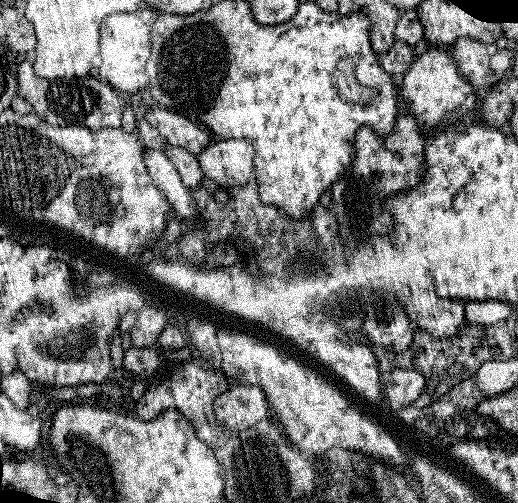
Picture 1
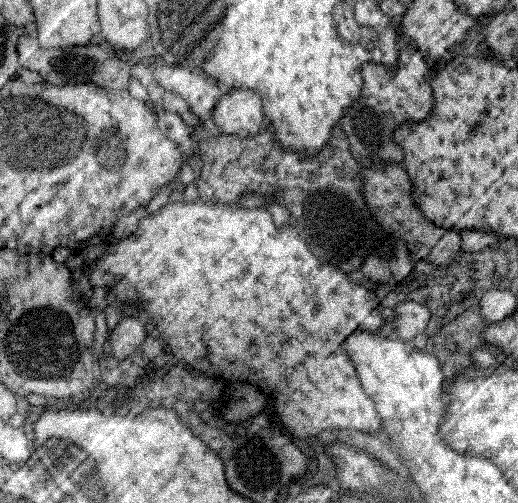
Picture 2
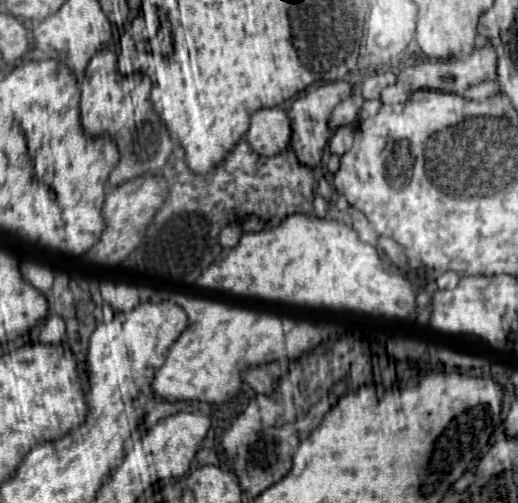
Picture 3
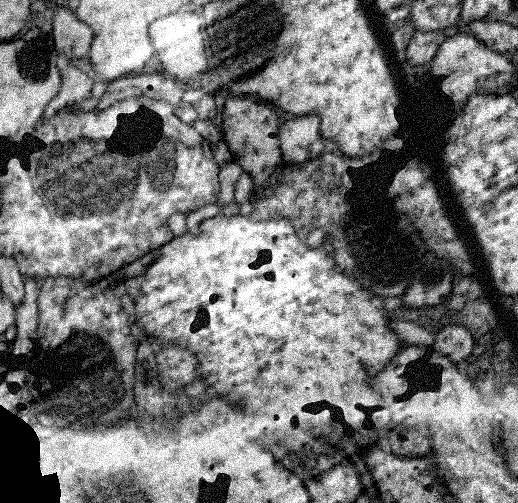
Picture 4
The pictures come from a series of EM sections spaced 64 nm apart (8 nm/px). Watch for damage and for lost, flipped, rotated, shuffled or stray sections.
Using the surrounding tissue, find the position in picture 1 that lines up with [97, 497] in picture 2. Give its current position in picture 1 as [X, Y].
[98, 493]

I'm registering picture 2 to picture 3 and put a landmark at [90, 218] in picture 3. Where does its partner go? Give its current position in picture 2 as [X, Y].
[416, 183]

